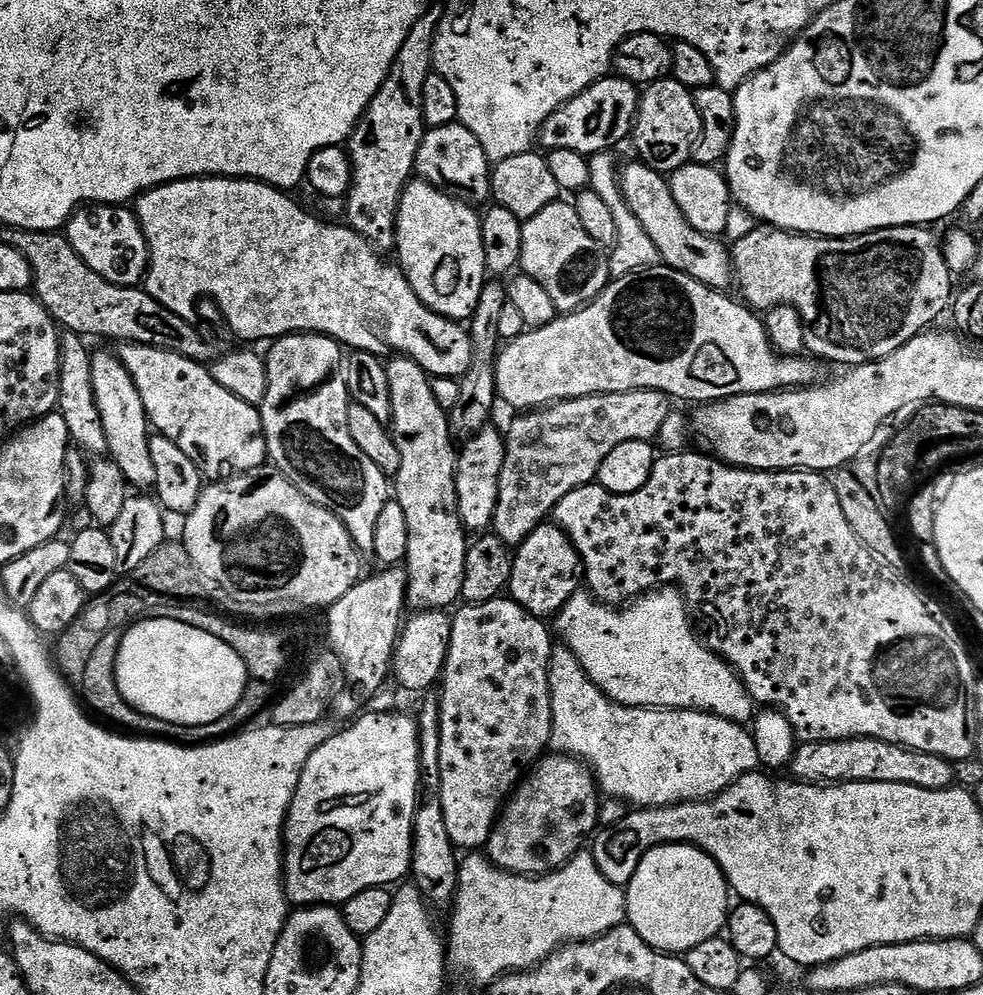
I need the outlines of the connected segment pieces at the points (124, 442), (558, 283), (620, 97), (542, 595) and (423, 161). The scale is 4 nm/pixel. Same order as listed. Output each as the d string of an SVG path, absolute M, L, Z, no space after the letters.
M115 351L91 353L92 384L94 402L101 415L105 428L107 455L117 464L125 481L133 489L148 490L156 483L154 478L154 462L150 454L150 421L142 406L142 394L138 394L138 386L134 386L134 378L122 366L119 355Z
M557 202L546 206L534 218L523 221L520 230L520 262L523 275L539 282L550 294L557 313L575 312L588 304L610 282L609 253L578 222L571 203Z
M605 75L545 118L538 133L539 147L544 150L574 150L589 158L597 156L599 152L608 152L615 144L623 140L625 143L631 137L639 104L637 85L631 84L623 76Z
M554 522L540 524L527 536L521 544L515 545L512 558L512 569L508 579L507 595L518 606L522 606L530 614L541 618L555 617L568 597L577 591L582 584L582 565L580 555L572 540Z
M459 122L425 131L418 146L414 172L419 179L425 180L427 184L432 184L435 188L451 190L450 195L455 200L464 201L465 204L480 206L480 203L484 199L487 201L492 194L492 174L488 155L482 150L482 144L478 142L478 138L474 138L474 134L470 134L470 130L466 130L466 126Z

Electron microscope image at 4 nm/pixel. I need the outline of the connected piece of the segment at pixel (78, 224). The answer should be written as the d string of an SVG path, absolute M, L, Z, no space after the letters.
M94 203L81 206L69 218L66 235L78 258L82 258L82 262L86 262L94 274L106 278L106 282L135 288L145 279L148 271L148 243L131 207Z

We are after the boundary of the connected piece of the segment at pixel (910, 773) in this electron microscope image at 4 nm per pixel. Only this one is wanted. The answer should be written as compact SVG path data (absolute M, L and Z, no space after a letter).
M859 736L853 740L823 740L822 742L814 742L813 744L801 743L799 747L792 753L790 761L790 769L792 768L791 775L795 779L801 782L807 782L810 784L822 784L825 785L829 782L834 784L857 784L858 782L894 782L895 784L909 784L910 786L922 786L922 790L942 790L943 788L953 787L954 781L952 780L956 776L953 761L942 758L938 754L930 754L929 752L919 752L913 748L903 748L897 744L891 744L890 742L882 742L881 740L871 740L865 736Z

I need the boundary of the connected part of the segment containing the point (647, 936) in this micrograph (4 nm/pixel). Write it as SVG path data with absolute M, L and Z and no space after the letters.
M659 844L644 855L626 885L627 923L657 952L687 954L698 942L725 931L730 903L727 878L718 862L692 844Z

